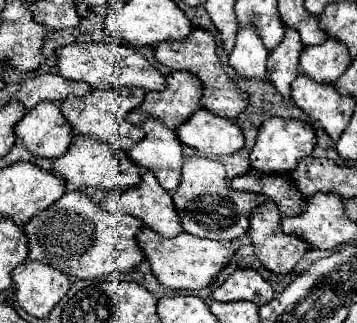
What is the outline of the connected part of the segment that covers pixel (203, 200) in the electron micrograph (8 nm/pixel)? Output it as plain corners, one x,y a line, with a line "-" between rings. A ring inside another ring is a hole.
190,156
184,160
182,182
176,188
172,198
182,218
182,228
188,234
194,234
200,238
212,238
220,242
244,236
250,226
252,210
266,200
264,194
230,188
224,174
224,166
218,160
200,158
200,156

